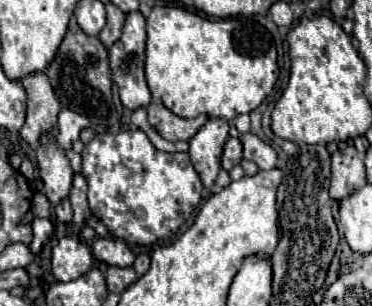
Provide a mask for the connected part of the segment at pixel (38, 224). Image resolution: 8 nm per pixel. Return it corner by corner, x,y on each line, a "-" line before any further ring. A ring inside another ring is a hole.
36,217
36,219
32,221
32,229
34,229
34,239
32,239
32,243
30,243
30,251
32,251
34,255
38,255
38,253
42,251
44,239
48,239
50,233
52,233
52,223
50,223
50,219
40,219
40,217

